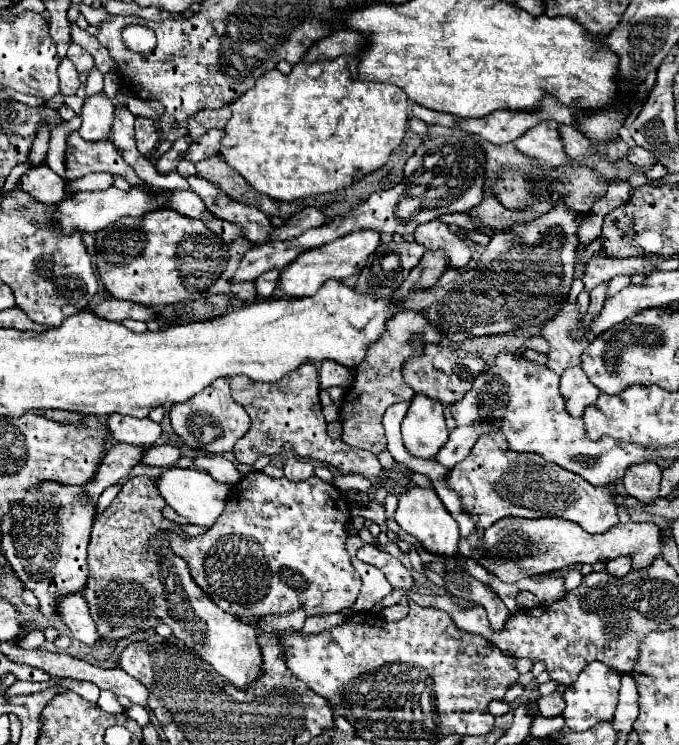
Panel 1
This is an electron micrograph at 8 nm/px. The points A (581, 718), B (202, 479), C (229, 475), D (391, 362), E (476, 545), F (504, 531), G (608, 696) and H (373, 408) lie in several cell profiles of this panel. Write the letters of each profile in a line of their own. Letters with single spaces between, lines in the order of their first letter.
A G
B
C
D H
E F

